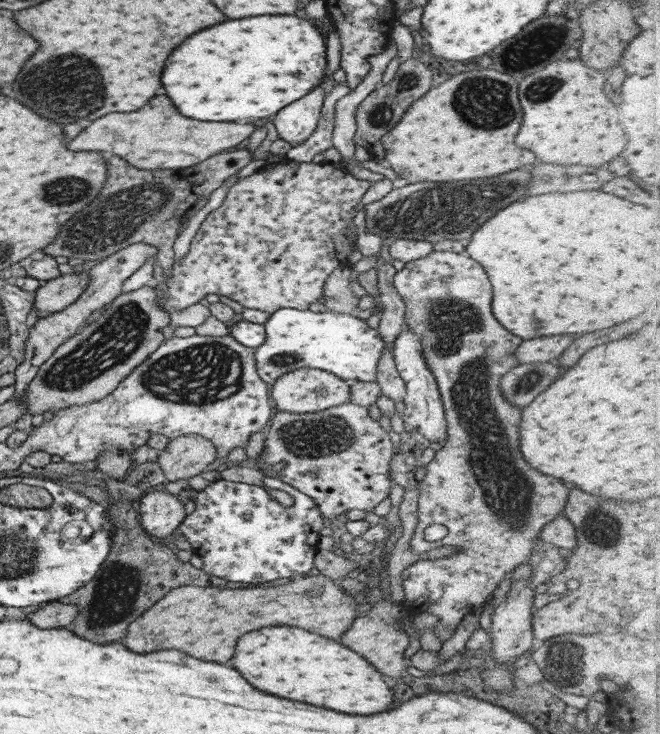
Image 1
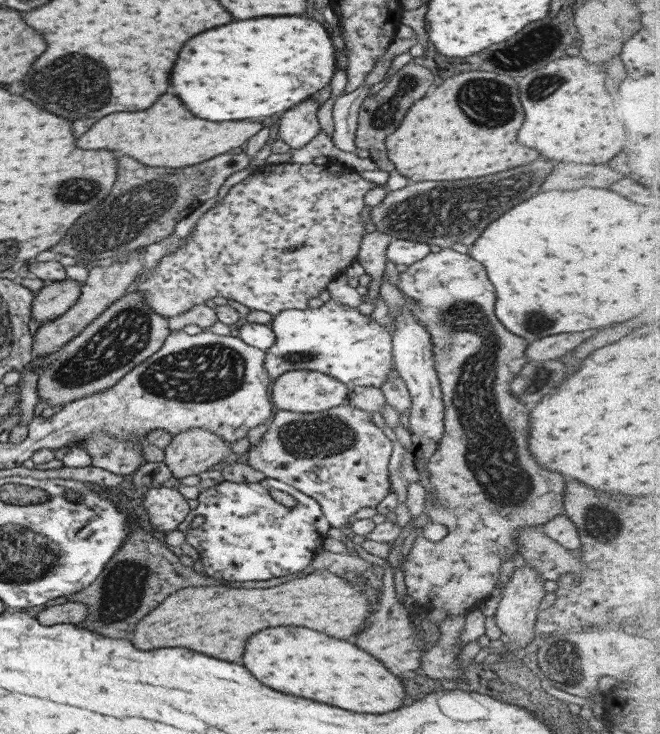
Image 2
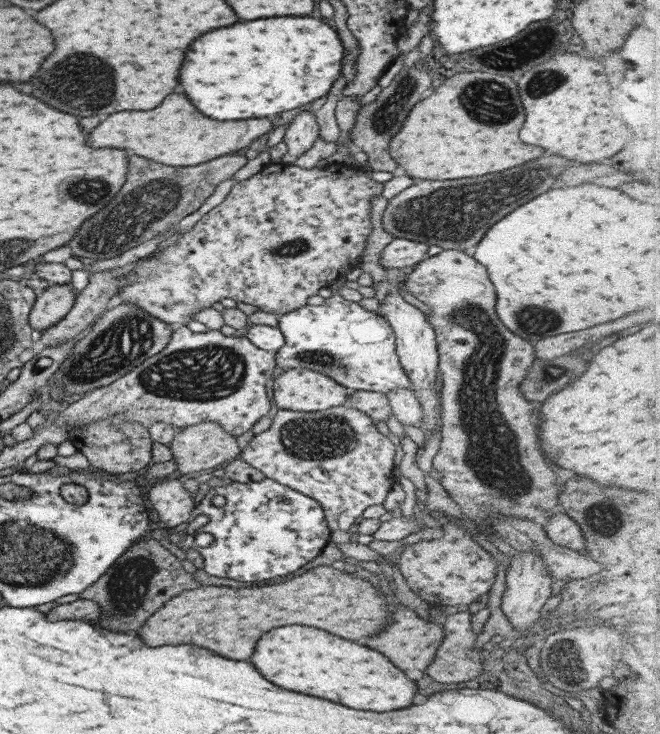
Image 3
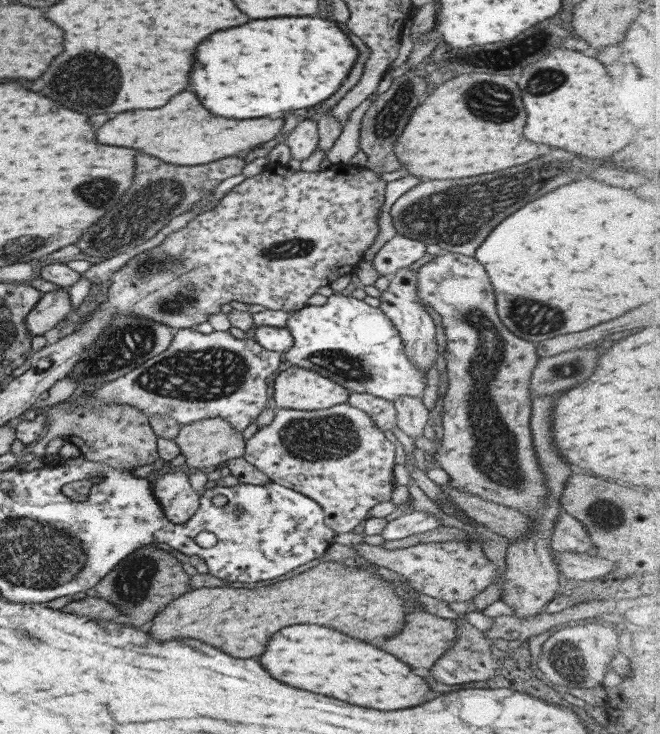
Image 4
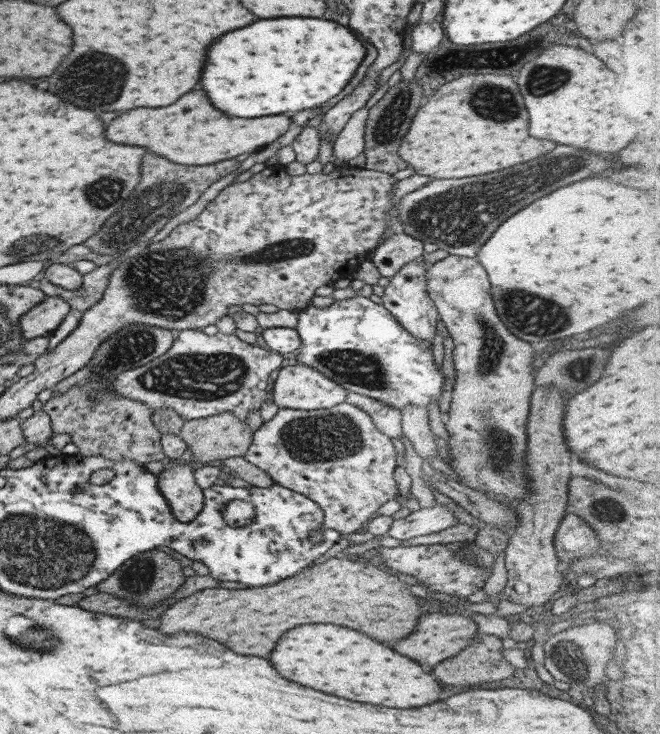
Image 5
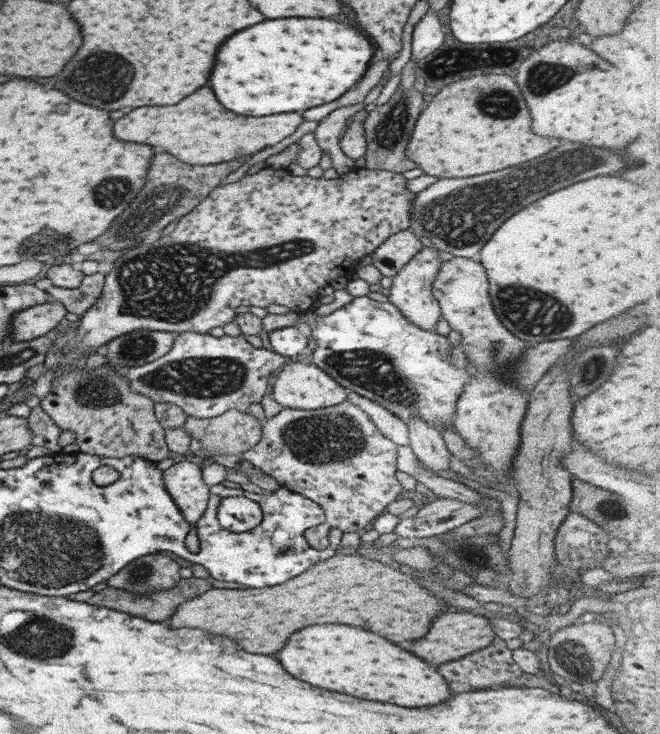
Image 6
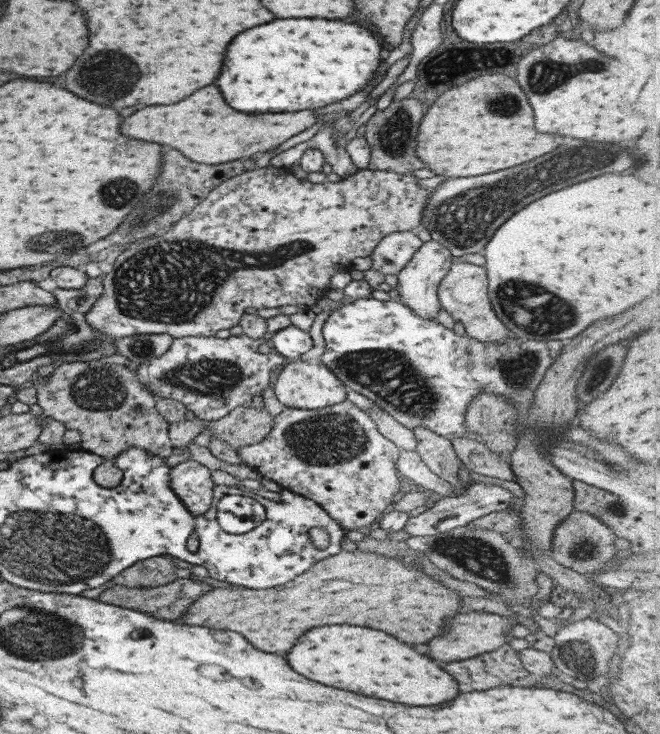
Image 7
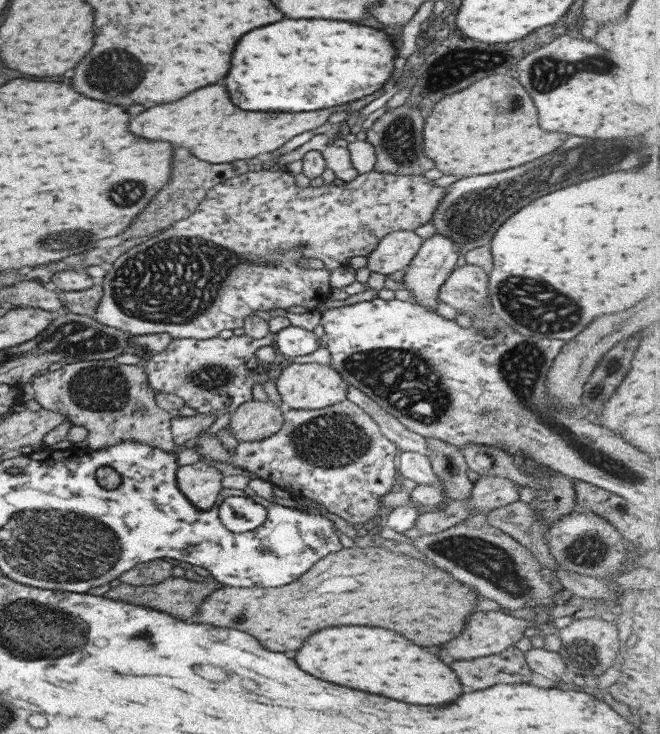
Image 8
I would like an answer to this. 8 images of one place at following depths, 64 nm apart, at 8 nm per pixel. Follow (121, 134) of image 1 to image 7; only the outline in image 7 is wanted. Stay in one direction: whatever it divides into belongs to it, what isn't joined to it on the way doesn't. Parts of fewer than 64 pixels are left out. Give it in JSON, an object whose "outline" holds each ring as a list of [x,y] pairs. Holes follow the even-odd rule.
{"outline":[[[206,86],[176,104],[148,106],[144,110],[138,110],[136,114],[126,118],[126,124],[122,122],[122,132],[130,138],[142,138],[172,146],[167,149],[178,150],[194,162],[213,165],[269,152],[308,128],[319,127],[327,118],[318,112],[240,114],[224,102],[218,86]]]}

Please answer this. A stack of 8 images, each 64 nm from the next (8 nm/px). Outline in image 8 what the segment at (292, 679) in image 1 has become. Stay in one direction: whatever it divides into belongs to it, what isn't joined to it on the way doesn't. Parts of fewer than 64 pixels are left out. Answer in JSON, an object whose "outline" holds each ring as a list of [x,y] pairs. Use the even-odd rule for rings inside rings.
{"outline":[[[372,626],[326,628],[306,640],[296,654],[296,662],[320,680],[410,704],[446,704],[462,696],[462,684],[450,666],[392,630]]]}

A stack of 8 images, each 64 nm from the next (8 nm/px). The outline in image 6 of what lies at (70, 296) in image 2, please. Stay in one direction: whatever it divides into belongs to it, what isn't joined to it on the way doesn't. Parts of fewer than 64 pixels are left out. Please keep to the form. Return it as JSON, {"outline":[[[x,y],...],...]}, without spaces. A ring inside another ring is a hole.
{"outline":[[[51,298],[46,303],[31,306],[18,313],[12,315],[12,340],[15,342],[24,342],[38,338],[39,336],[48,334],[52,329],[56,329],[62,324],[64,318],[68,314],[64,304],[60,304],[60,301]]]}

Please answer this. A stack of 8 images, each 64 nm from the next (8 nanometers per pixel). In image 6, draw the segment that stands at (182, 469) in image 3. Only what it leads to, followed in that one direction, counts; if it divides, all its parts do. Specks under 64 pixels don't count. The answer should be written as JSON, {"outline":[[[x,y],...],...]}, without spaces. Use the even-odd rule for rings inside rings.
{"outline":[[[238,409],[227,410],[224,414],[216,416],[216,418],[187,416],[184,424],[186,431],[192,435],[192,439],[198,439],[201,442],[200,456],[207,459],[213,458],[215,453],[242,455],[250,447],[258,444],[260,434],[262,433],[262,426],[264,426],[264,422],[260,422],[256,416]]]}

